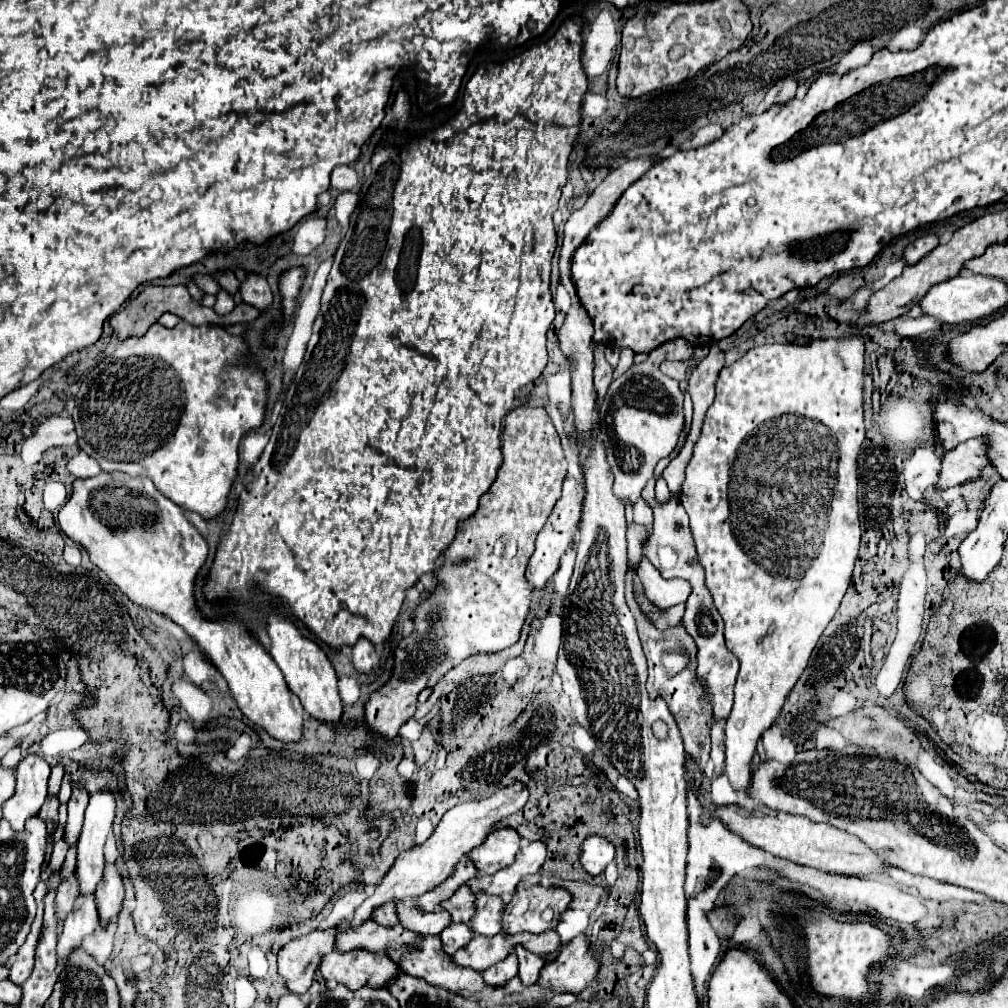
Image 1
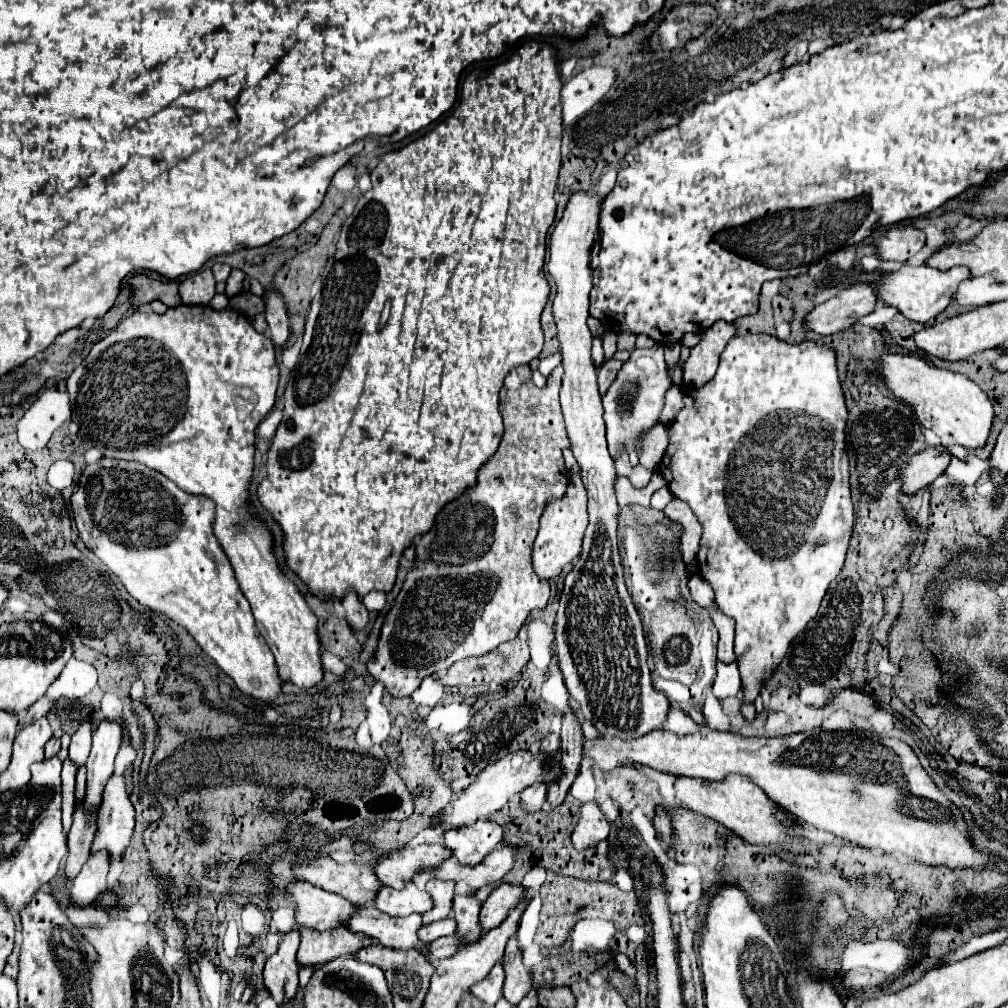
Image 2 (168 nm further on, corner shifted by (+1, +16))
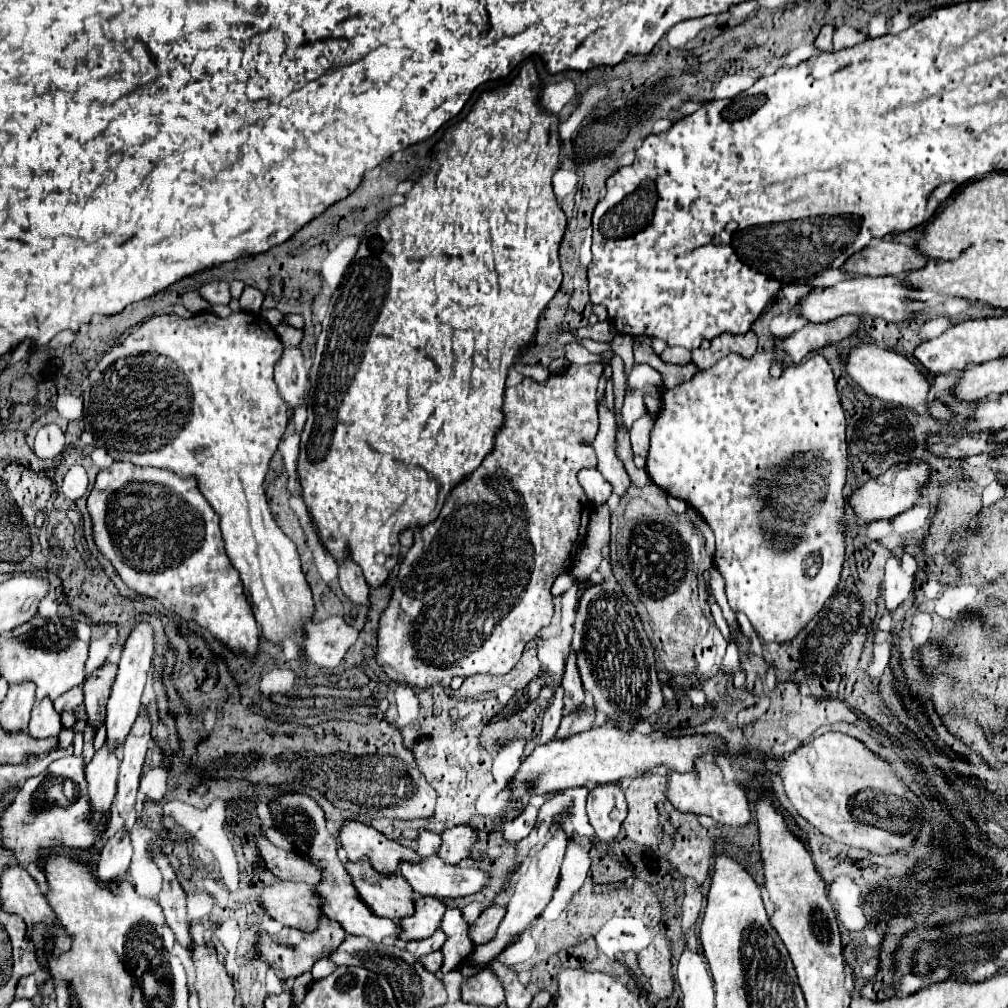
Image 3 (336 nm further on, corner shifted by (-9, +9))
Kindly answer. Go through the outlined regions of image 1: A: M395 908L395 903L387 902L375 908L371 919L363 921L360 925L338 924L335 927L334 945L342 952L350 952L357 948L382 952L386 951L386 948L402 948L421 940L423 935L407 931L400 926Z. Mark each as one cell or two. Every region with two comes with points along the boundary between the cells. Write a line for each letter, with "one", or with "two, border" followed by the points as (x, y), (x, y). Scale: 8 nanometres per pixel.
A: two, border (370, 919), (382, 925), (398, 923)

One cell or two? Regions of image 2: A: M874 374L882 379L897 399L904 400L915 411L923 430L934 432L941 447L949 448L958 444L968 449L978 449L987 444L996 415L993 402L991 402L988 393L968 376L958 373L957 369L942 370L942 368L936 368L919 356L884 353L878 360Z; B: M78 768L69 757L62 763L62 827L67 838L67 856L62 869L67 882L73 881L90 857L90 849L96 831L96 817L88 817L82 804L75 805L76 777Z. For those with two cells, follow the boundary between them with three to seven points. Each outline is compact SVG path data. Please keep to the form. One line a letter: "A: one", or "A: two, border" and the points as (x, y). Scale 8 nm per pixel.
A: one
B: two, border (77, 806), (73, 810), (72, 824), (67, 835)

